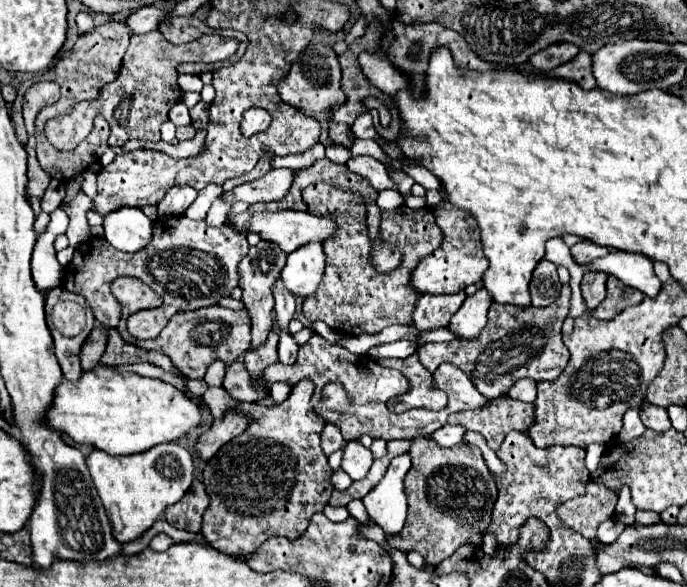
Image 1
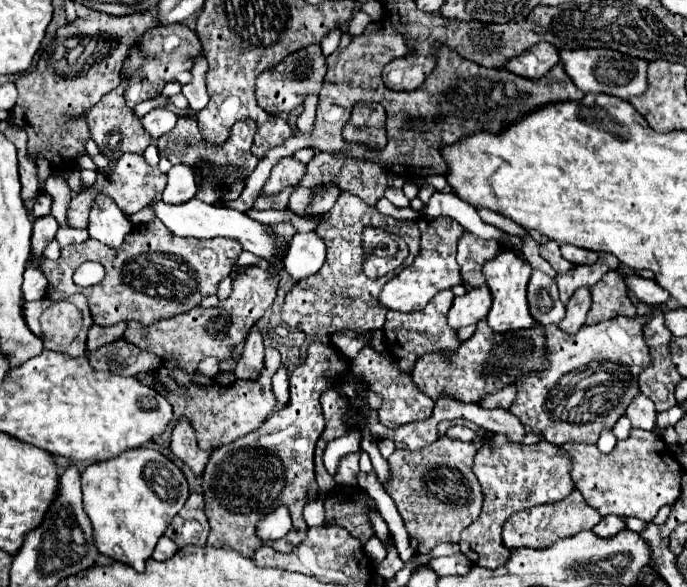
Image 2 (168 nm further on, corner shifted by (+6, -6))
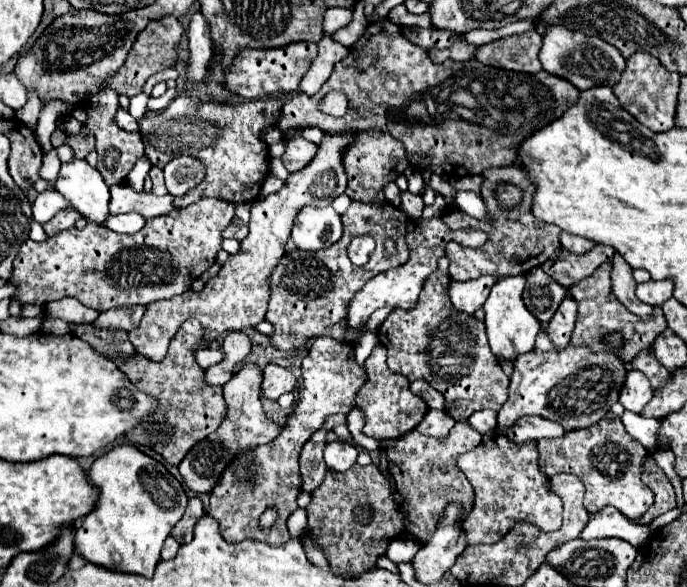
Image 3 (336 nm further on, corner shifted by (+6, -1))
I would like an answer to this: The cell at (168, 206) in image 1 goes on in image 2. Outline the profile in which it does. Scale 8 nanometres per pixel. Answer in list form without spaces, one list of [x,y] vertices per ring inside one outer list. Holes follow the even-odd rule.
[[[176,164],[168,172],[168,184],[162,194],[164,202],[188,202],[196,196],[196,176],[194,170],[186,164]]]

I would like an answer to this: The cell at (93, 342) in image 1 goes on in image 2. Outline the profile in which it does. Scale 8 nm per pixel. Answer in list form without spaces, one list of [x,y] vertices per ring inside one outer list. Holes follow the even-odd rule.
[[[118,322],[114,326],[98,326],[98,324],[94,324],[88,330],[88,350],[96,350],[102,344],[110,344],[110,342],[122,338],[126,326],[128,326],[128,322]]]

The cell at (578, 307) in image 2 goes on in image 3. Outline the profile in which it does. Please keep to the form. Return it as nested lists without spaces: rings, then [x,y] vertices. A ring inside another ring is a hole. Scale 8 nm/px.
[[[566,297],[560,303],[554,317],[550,319],[550,323],[546,325],[546,331],[556,349],[564,349],[570,343],[570,337],[572,337],[572,331],[576,325],[576,317],[578,317],[578,305],[572,297]]]

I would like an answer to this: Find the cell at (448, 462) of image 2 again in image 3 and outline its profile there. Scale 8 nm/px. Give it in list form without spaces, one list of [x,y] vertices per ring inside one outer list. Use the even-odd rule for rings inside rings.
[[[458,421],[450,429],[450,435],[444,439],[426,437],[414,429],[406,433],[406,437],[400,437],[396,441],[396,447],[384,449],[380,453],[378,469],[390,481],[394,501],[404,515],[404,531],[410,537],[416,537],[420,543],[432,537],[444,511],[442,507],[446,507],[448,503],[458,503],[464,515],[470,513],[474,503],[474,487],[466,479],[466,475],[458,469],[456,459],[462,453],[474,449],[474,445],[478,445],[480,439],[482,435],[470,429],[466,421]]]

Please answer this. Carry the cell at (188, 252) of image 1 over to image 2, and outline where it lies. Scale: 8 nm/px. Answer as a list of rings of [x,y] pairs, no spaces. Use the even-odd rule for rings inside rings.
[[[150,220],[126,234],[120,248],[110,248],[98,240],[88,238],[82,244],[70,244],[62,248],[58,260],[34,260],[32,264],[40,268],[48,280],[48,300],[56,302],[80,292],[88,298],[90,312],[96,324],[110,326],[120,320],[128,322],[144,318],[144,322],[140,323],[148,326],[162,318],[182,314],[200,304],[204,296],[216,294],[218,282],[230,274],[230,268],[240,252],[240,242],[234,238],[178,238],[170,234],[170,230],[162,226],[162,222]],[[88,260],[100,262],[106,270],[106,278],[96,286],[80,288],[72,282],[72,274],[82,262]]]

